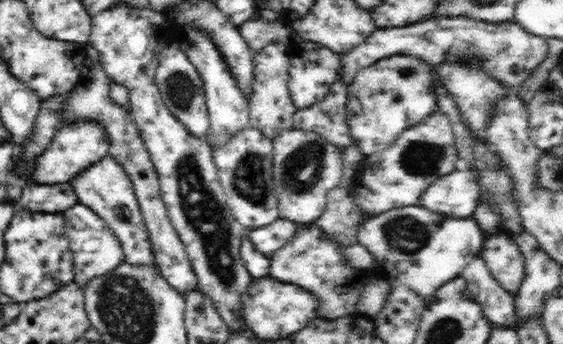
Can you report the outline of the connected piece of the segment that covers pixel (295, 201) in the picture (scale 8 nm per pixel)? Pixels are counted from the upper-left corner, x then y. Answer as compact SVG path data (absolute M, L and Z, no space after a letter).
M293 127L282 130L273 139L274 147L274 182L275 194L279 197L278 207L282 218L290 218L299 224L316 221L327 206L328 192L338 186L344 174L344 146L332 142L330 138L321 136L318 130L308 130L307 127Z

